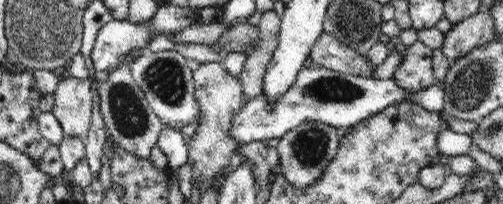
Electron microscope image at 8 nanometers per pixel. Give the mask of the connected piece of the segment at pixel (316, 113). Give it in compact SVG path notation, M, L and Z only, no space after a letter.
M312 65L310 69L308 67L302 67L294 79L294 83L290 85L290 89L280 97L280 99L274 99L270 101L266 97L266 93L260 93L254 97L252 103L244 103L240 113L232 119L232 129L230 129L230 139L240 143L240 145L248 145L252 141L270 141L274 137L284 137L288 131L292 131L294 127L298 127L300 123L304 121L322 121L326 125L332 125L332 127L354 127L354 125L360 125L364 119L376 115L376 113L382 113L386 107L390 105L398 105L400 101L418 101L418 105L422 105L422 109L428 109L432 113L440 113L444 109L444 83L438 83L434 81L428 89L420 89L420 91L410 91L410 89L402 89L396 85L394 79L386 79L386 81L378 81L378 79L368 79L368 77L356 77L356 75L346 75L346 73L338 73L338 71L332 71L332 69L326 69L322 65Z

